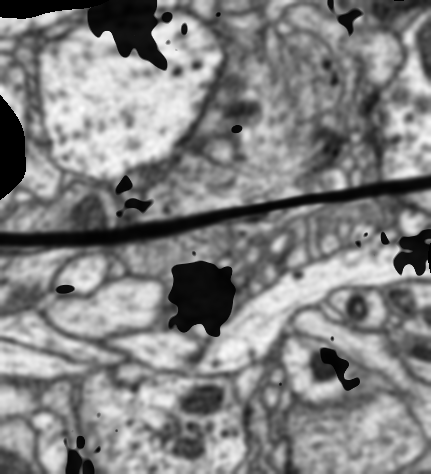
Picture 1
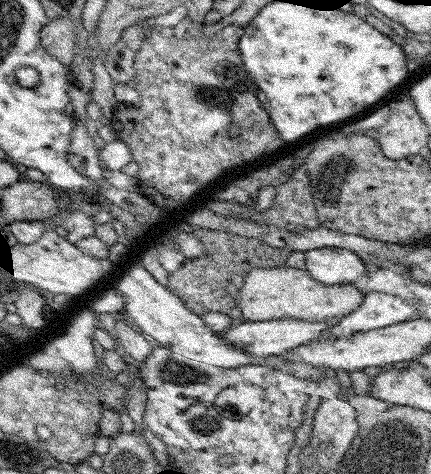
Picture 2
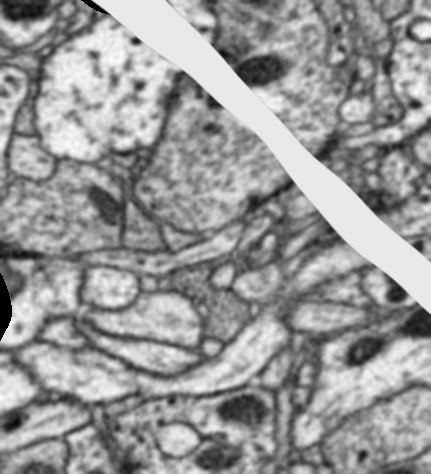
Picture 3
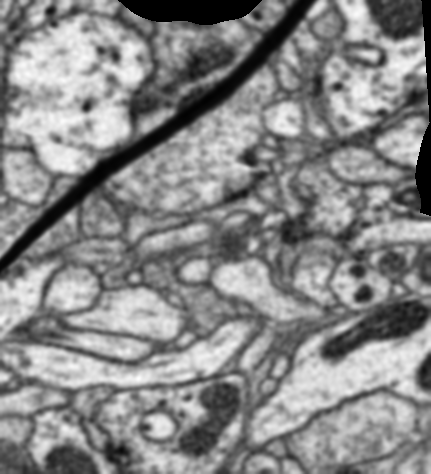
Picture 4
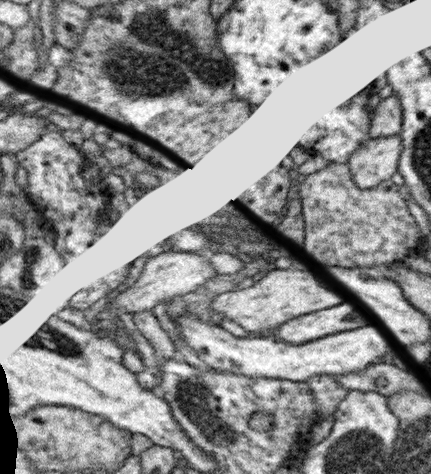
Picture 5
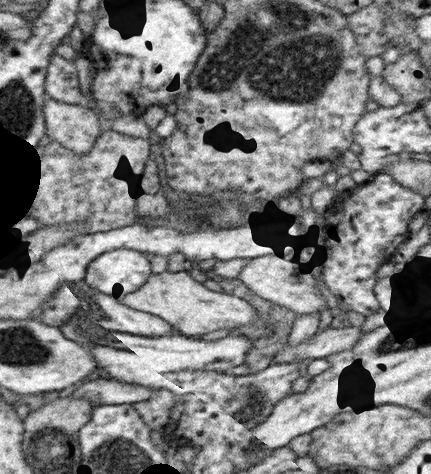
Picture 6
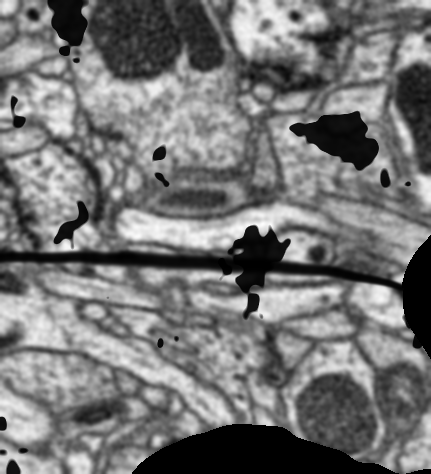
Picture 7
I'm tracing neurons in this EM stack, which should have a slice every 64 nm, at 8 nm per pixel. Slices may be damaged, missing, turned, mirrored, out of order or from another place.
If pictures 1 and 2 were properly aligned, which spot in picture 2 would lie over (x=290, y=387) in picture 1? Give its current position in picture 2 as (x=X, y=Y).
(x=95, y=350)

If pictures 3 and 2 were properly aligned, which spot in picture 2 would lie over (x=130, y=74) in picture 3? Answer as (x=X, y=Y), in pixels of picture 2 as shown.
(x=302, y=69)

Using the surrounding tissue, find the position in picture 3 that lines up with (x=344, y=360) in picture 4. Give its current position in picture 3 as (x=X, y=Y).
(x=379, y=359)

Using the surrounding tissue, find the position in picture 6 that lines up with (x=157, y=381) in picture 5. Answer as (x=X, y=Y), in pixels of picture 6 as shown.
(x=286, y=385)

